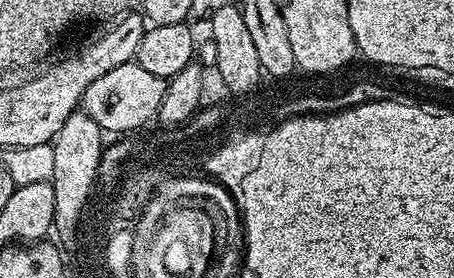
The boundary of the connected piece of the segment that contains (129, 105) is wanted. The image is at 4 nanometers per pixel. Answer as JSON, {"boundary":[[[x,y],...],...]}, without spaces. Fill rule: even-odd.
{"boundary":[[[132,60],[99,76],[83,92],[81,106],[102,128],[102,131],[109,134],[110,132],[127,134],[142,129],[150,116],[152,119],[153,112],[158,111],[159,104],[163,101],[164,92],[166,92],[164,79],[150,74],[144,67]]]}

